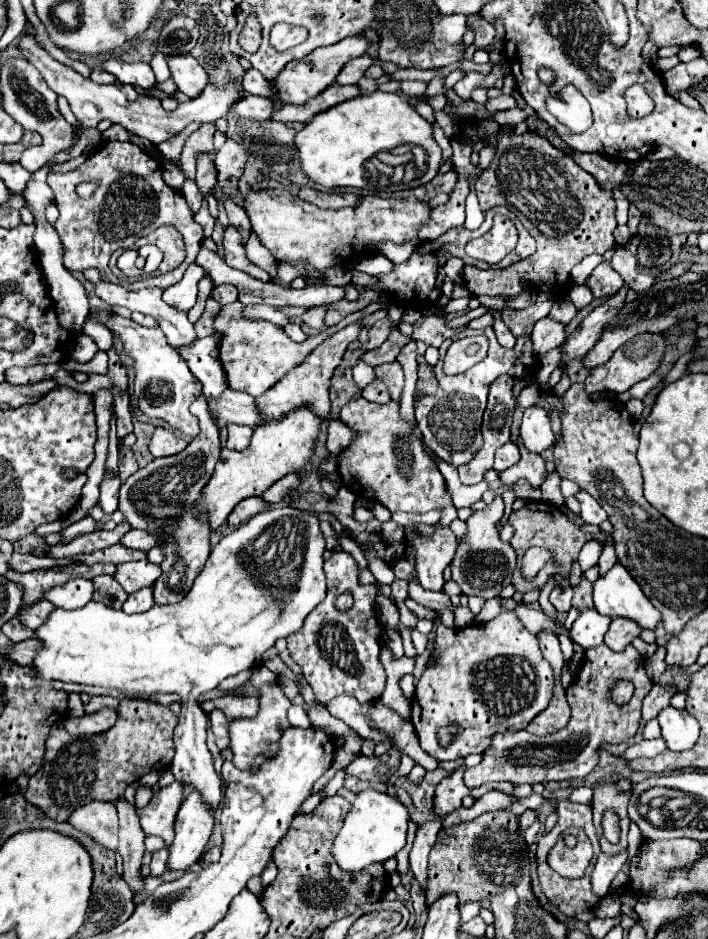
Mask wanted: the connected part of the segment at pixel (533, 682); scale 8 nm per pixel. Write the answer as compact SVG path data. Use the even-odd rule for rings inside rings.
M502 611L498 617L494 617L488 623L476 623L462 629L448 629L440 623L436 623L436 639L434 639L434 653L438 653L438 663L434 667L426 667L422 679L416 685L414 699L412 699L412 725L416 729L416 735L420 739L420 747L436 757L438 761L454 761L460 757L466 757L470 753L482 753L492 743L492 737L496 733L504 733L508 729L520 731L526 729L528 723L548 707L552 697L552 667L548 661L542 659L538 639L536 635L530 635L516 613ZM456 723L460 727L454 743L450 747L438 745L438 729L444 725Z

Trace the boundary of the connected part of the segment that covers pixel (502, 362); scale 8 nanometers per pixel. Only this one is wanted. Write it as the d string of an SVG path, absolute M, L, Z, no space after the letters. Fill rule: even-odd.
M488 327L486 331L472 331L472 329L464 329L462 333L446 339L440 347L440 361L434 367L436 379L438 379L438 391L430 397L422 397L420 401L416 401L416 423L418 429L422 431L424 443L432 449L432 453L436 457L440 457L442 461L460 467L464 463L468 463L480 449L482 449L482 433L480 433L480 425L482 425L482 411L486 409L486 397L490 391L490 383L498 377L498 375L512 375L516 379L532 379L532 373L536 373L538 369L538 361L532 353L532 341L530 337L522 337L516 341L514 349L504 349L494 335L494 329ZM482 333L488 337L488 355L484 361L476 363L472 369L468 369L462 375L456 377L448 377L442 371L442 359L446 349L450 347L452 341L462 339L466 335L476 335Z

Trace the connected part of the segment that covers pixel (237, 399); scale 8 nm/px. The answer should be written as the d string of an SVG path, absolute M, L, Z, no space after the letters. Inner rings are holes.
M226 389L224 393L220 393L218 399L212 399L208 403L208 409L216 415L216 423L220 427L221 449L226 446L227 425L238 423L238 425L252 427L260 419L260 415L256 413L254 397L248 393L232 391L232 389Z

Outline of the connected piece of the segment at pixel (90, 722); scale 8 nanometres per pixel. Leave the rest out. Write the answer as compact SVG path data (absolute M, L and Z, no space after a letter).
M100 709L98 713L92 713L92 715L84 715L82 719L80 717L68 717L66 719L66 731L70 735L76 735L76 737L84 737L84 735L96 735L96 733L104 733L108 731L112 725L116 723L116 711L112 709Z

